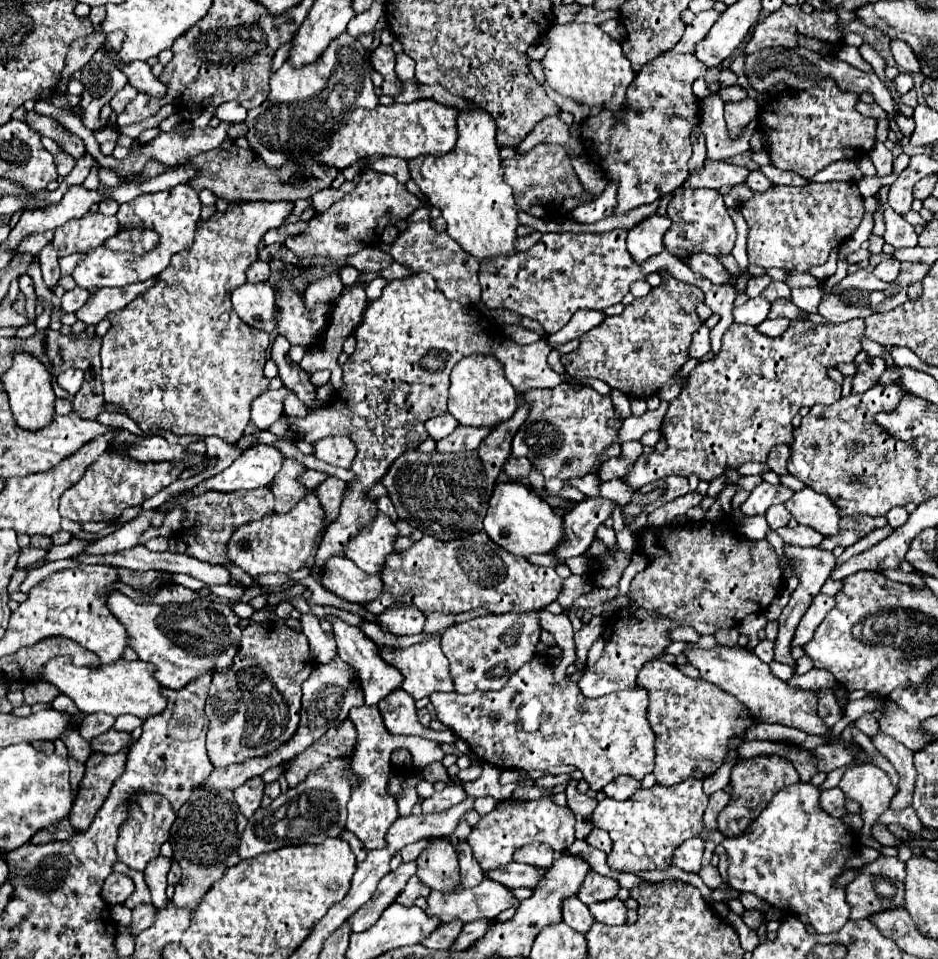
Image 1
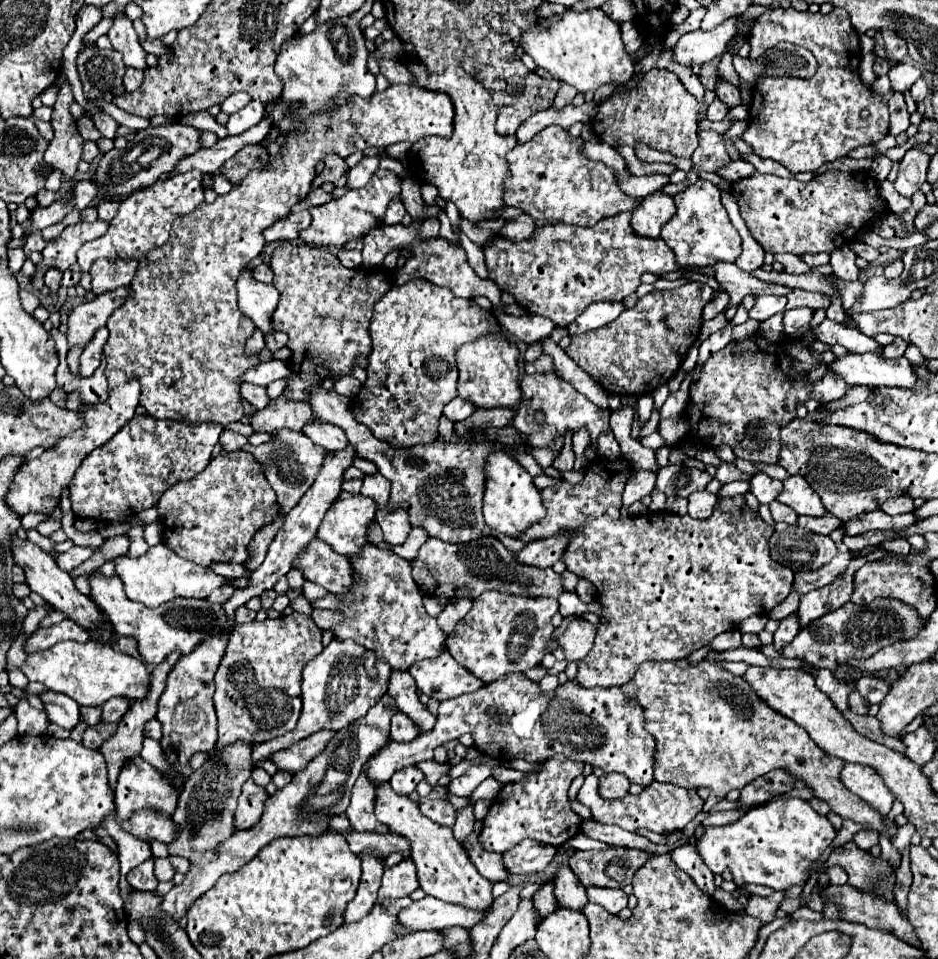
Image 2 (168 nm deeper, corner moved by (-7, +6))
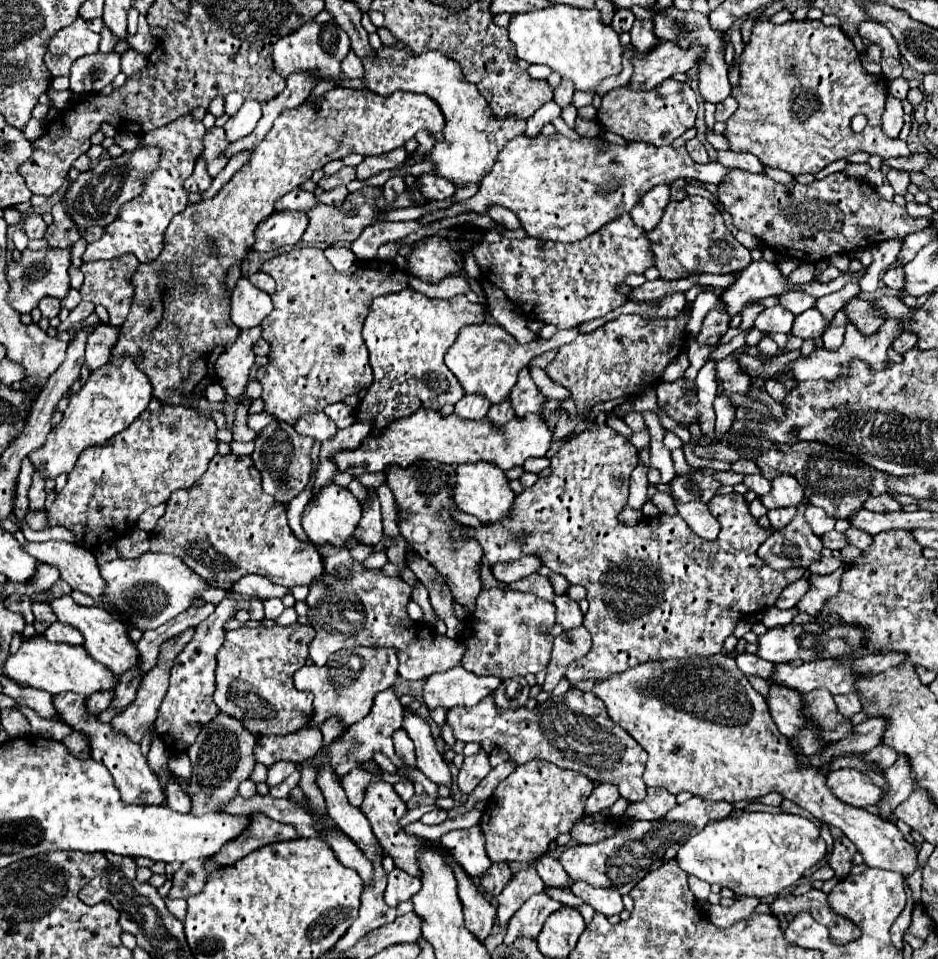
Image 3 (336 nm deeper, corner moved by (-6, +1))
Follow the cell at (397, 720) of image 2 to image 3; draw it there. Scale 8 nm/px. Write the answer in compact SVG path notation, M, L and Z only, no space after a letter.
M397 730L393 732L393 744L395 744L395 752L397 756L409 764L409 766L415 766L415 748L413 748L413 740L409 740L407 732L405 730Z

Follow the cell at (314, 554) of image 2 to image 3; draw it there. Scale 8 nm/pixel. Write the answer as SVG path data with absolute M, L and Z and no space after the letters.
M215 454L209 462L205 476L201 476L197 484L173 492L173 496L167 500L167 510L159 518L157 526L151 530L149 540L153 552L167 552L179 556L191 570L209 580L209 584L227 590L231 588L233 580L239 580L245 574L259 574L287 588L309 586L321 580L325 570L317 546L313 542L303 542L295 538L287 524L285 506L261 490L261 474L257 472L251 456Z

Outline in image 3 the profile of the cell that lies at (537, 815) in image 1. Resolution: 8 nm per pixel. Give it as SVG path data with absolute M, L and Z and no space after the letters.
M531 760L523 766L517 766L511 776L507 776L493 796L487 800L487 808L481 818L481 830L485 834L485 848L491 862L535 862L549 850L549 844L557 840L559 834L565 834L573 828L575 820L583 816L583 798L593 790L593 780L581 772L563 770L545 760Z

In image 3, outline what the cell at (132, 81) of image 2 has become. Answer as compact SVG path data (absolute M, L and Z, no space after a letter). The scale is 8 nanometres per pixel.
M129 50L121 56L121 72L125 76L133 76L133 74L139 74L141 68L147 66L147 58L135 50Z

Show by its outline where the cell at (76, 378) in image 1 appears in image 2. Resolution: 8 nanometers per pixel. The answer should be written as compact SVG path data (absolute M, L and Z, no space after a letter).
M100 327L94 333L92 341L86 345L86 349L82 351L82 355L80 355L80 375L82 377L90 377L98 369L100 357L102 357L102 347L104 347L106 339L108 339L108 329Z

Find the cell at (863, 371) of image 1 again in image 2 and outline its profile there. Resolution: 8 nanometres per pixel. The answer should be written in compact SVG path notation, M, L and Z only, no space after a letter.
M894 339L894 343L890 343L890 345L886 345L884 347L884 357L886 359L896 359L896 357L902 357L904 355L904 351L906 351L906 347L908 347L908 343L904 341L904 339Z

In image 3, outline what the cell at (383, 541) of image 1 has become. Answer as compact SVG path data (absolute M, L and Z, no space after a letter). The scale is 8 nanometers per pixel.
M329 484L317 494L315 502L307 504L307 508L303 510L301 526L313 544L317 544L317 546L331 544L331 546L343 548L359 524L361 512L363 512L361 502L347 488L341 488L337 484Z

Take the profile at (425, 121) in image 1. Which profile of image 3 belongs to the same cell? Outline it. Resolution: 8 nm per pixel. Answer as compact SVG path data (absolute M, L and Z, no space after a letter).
M337 86L323 96L315 98L311 104L301 104L299 108L285 110L269 130L269 134L255 146L251 160L243 166L231 182L227 182L217 196L211 200L203 200L199 204L189 204L181 214L177 214L165 230L165 246L163 252L153 262L139 264L133 276L133 306L119 330L117 342L111 348L109 362L117 368L123 364L125 356L129 356L141 372L145 372L153 386L153 398L161 402L161 406L187 406L191 408L191 400L197 402L197 412L203 416L211 416L213 412L223 412L223 402L209 402L205 398L205 390L215 382L215 362L221 354L221 348L229 348L241 334L231 322L231 290L225 286L225 278L231 266L241 264L245 254L255 244L255 228L275 212L275 202L291 190L299 190L305 180L327 162L345 158L349 154L377 156L401 148L407 140L411 140L419 130L427 130L435 140L443 138L445 118L429 96L413 94L413 92L393 92L391 96L379 96L371 90L355 90Z

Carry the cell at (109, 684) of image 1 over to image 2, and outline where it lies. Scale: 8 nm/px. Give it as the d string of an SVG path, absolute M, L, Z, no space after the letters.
M92 639L86 643L62 641L46 651L26 655L20 671L28 677L28 681L38 681L52 691L72 697L78 705L92 707L106 703L110 697L128 697L130 701L142 699L146 697L150 683L150 671L140 659L128 657L112 645L104 645Z

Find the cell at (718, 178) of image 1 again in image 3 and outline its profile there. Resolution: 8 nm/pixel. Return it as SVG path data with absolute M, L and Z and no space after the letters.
M699 138L687 140L687 152L689 152L689 156L691 156L697 164L707 164L707 162L711 162L709 156L707 156L707 150L705 150L705 146L703 146L703 142L701 142Z

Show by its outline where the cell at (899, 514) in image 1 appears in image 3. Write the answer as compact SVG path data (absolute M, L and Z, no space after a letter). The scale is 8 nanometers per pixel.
M873 496L871 500L865 502L867 510L875 510L875 512L891 512L891 510L901 510L903 506L893 498L893 496Z

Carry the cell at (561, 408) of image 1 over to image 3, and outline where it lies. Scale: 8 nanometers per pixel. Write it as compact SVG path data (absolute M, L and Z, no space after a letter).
M523 368L519 372L519 380L517 384L513 386L513 392L509 396L511 404L513 404L513 410L515 410L515 416L521 420L527 412L537 412L541 414L543 408L545 408L545 402L549 402L547 396L541 394L541 390L535 386L531 374L527 368Z

